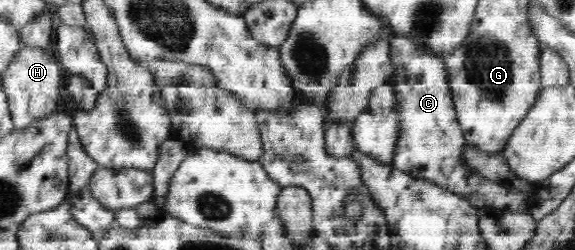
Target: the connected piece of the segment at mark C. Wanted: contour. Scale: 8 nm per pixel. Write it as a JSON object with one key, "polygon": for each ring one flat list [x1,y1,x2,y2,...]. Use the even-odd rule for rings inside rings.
{"polygon":[[403,37,389,40,393,50,394,68,399,77,399,116,401,117,401,138,391,164,411,176,431,180,442,188,466,198,479,209,494,207,500,211,528,212,530,195,519,190,509,190,495,181,487,180,482,173,469,167,463,160,466,150,464,132,460,127,453,93,449,86,447,69,442,56,425,51,410,39]]}

